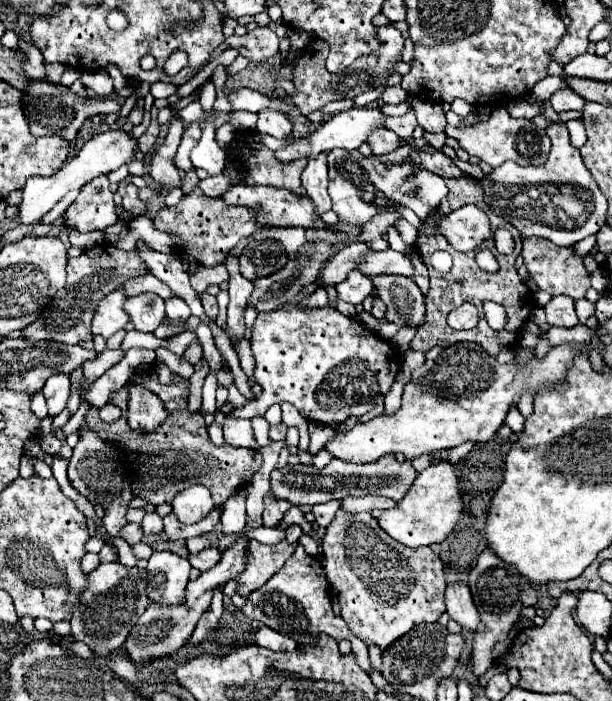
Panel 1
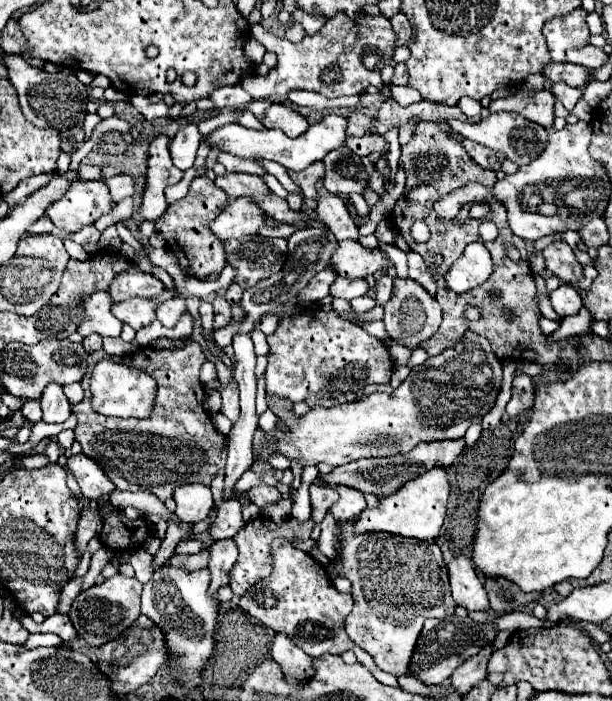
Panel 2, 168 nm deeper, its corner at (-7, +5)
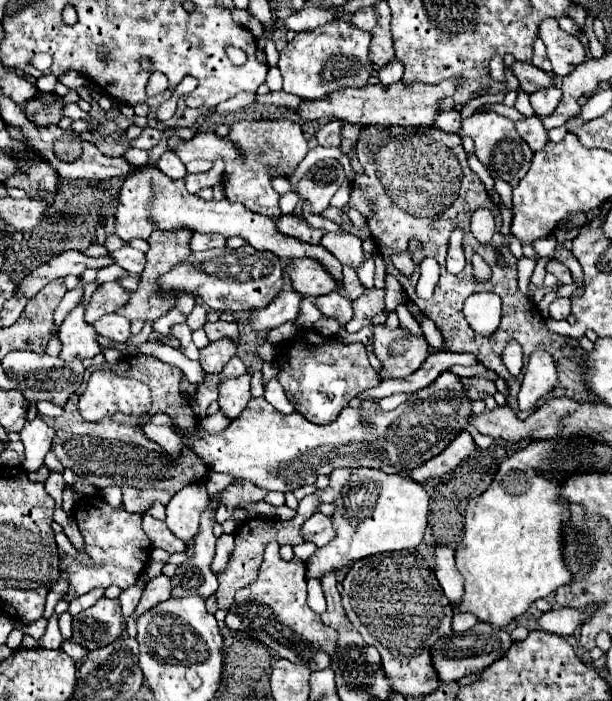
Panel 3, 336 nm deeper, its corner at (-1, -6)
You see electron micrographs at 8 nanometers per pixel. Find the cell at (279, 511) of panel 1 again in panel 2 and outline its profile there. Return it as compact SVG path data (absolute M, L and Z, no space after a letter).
M258 485L258 487L252 487L250 489L250 501L254 501L260 509L272 505L272 503L278 503L282 499L282 493L272 487L272 485Z

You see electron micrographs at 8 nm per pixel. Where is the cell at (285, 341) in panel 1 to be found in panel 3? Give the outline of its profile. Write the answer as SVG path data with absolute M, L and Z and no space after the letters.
M320 336L320 344L310 346L304 358L290 362L288 356L280 356L278 362L280 362L278 380L286 396L290 398L290 402L294 402L296 410L314 424L332 422L356 394L380 384L378 372L370 366L366 350L360 342L342 344L340 340Z

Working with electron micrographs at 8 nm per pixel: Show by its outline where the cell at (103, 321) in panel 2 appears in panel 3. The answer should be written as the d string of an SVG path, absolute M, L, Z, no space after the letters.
M86 284L86 292L84 292L84 302L80 306L76 306L66 320L60 326L60 342L62 342L62 350L58 354L58 358L62 360L74 360L74 358L94 358L100 348L98 348L98 334L94 334L94 328L90 324L84 322L84 308L88 304L90 294L94 292L96 284Z

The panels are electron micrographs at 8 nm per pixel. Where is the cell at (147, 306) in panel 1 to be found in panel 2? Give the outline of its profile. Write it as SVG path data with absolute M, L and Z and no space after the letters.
M132 297L126 301L120 301L112 307L112 313L122 321L134 327L136 331L150 325L156 319L156 307L158 303L148 297Z

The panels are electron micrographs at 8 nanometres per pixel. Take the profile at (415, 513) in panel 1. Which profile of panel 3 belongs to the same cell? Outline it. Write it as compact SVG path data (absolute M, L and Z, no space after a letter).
M354 468L332 504L336 506L330 516L336 536L308 558L308 578L320 580L328 572L336 572L374 554L416 548L424 538L428 524L428 494L418 482L400 474L386 474L376 468Z

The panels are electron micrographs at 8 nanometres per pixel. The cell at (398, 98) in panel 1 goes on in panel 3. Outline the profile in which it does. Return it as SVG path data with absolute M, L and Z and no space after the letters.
M394 58L394 60L390 60L386 66L382 66L378 70L378 80L382 84L392 84L392 82L396 82L396 80L402 78L402 72L404 72L402 62L398 58Z

